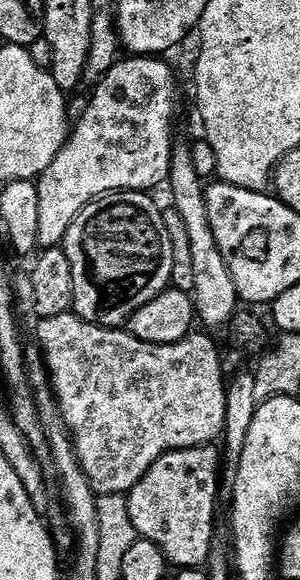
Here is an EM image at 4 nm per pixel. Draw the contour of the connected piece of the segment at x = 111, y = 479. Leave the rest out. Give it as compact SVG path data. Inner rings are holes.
M76 314L46 316L40 323L35 340L45 361L53 394L57 397L57 406L61 410L62 421L71 433L75 455L94 493L102 496L127 494L143 479L147 470L151 470L151 466L160 456L166 456L168 452L178 452L181 448L200 448L212 445L215 441L213 439L216 436L218 439L224 433L227 380L221 377L221 356L217 353L211 337L190 334L174 344L152 344L135 338L129 331L121 328L100 328L97 324L88 324Z

